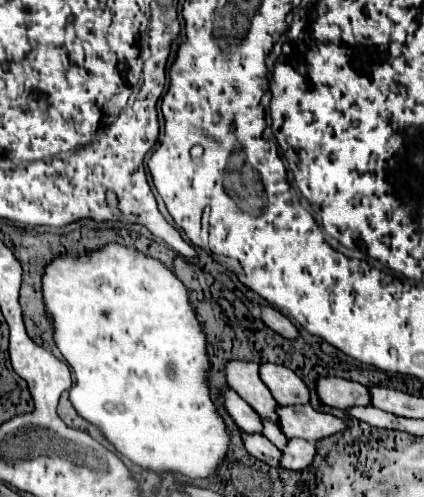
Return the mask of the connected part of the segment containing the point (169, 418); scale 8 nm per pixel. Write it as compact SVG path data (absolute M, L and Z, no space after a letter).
M108 242L108 244L100 246L98 250L90 250L90 252L78 254L78 256L62 254L62 256L52 258L48 264L44 264L42 296L44 296L46 318L48 318L52 332L54 332L54 342L76 376L76 382L70 388L70 402L72 402L74 410L84 420L98 426L98 430L106 436L106 440L112 446L116 446L116 450L122 456L132 460L142 470L152 470L158 474L174 474L174 476L180 474L180 476L186 476L192 480L194 478L210 478L228 454L230 432L228 432L228 426L224 424L222 416L218 414L218 406L210 394L212 364L210 364L210 356L208 356L208 332L204 330L204 324L198 322L198 314L196 314L196 308L190 300L190 292L182 284L182 280L172 270L168 270L162 262L158 262L156 258L146 256L140 250L130 250L124 244Z

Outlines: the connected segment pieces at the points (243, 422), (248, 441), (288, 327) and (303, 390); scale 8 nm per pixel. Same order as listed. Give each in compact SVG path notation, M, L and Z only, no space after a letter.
M224 390L224 406L228 414L234 418L234 422L244 430L244 432L258 432L262 434L262 420L252 412L252 406L246 404L236 392Z
M244 434L244 446L252 456L266 462L268 466L280 466L280 450L266 436Z
M264 306L264 308L262 308L262 320L266 322L266 326L270 326L274 332L278 332L280 336L284 336L284 338L288 338L288 340L296 340L296 338L300 336L296 324L290 322L286 316L282 316L276 308Z
M262 364L260 378L270 388L272 396L280 406L296 406L310 402L310 390L304 380L286 366Z

